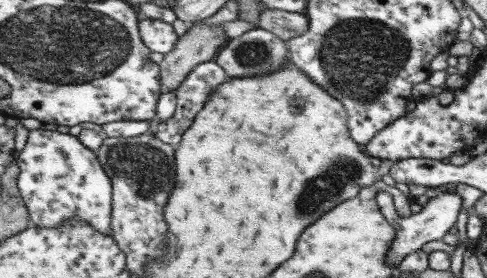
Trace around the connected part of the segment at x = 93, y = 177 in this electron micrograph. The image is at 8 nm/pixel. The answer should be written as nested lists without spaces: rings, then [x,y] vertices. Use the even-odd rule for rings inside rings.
[[[39,128],[30,130],[26,146],[18,154],[16,161],[21,168],[17,181],[29,208],[32,225],[40,228],[60,228],[72,218],[80,218],[90,223],[98,232],[112,237],[113,178],[110,178],[105,166],[102,166],[97,151],[84,146],[78,136]]]

